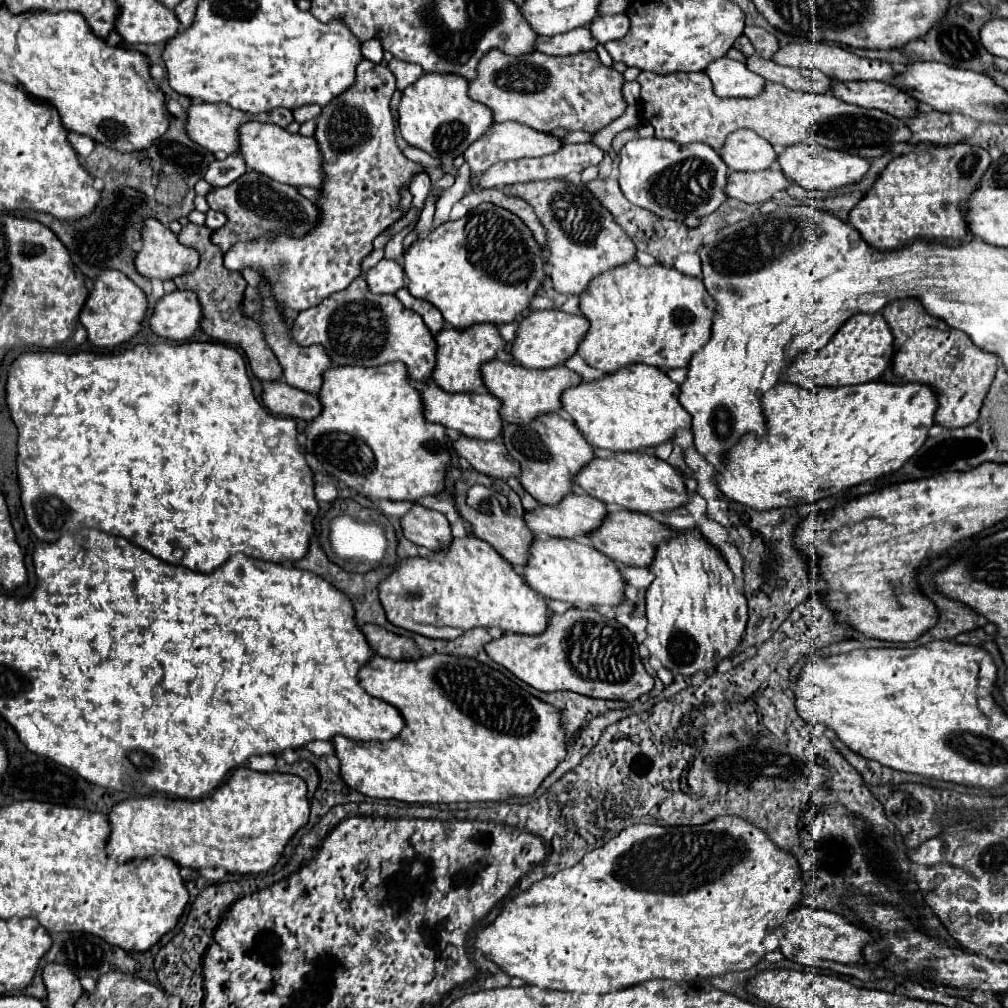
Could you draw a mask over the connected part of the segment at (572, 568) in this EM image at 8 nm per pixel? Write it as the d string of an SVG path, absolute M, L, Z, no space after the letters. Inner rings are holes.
M535 539L525 569L525 581L543 597L579 607L617 607L625 599L627 585L621 569L607 555L601 555L593 545L575 539Z

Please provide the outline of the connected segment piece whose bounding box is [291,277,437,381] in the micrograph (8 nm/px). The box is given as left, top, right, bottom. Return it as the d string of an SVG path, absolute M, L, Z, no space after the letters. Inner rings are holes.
M363 277L353 279L353 283L351 283L345 291L339 291L337 295L329 295L329 299L323 299L317 307L311 307L309 311L301 311L301 313L297 315L297 319L293 321L293 329L291 329L291 333L293 333L293 341L297 341L297 345L301 345L301 347L309 347L309 345L323 345L323 347L327 349L327 355L333 359L333 365L379 367L379 365L387 365L387 363L401 361L401 363L405 363L405 365L409 367L409 373L411 373L413 381L423 381L423 379L429 379L429 377L433 375L433 369L435 369L435 363L437 363L437 357L435 357L435 355L437 355L437 341L435 341L433 333L425 327L425 323L423 323L421 315L417 315L415 311L409 311L407 307L401 307L401 301L397 301L397 299L395 299L395 295L373 295L373 293L369 293L369 287L367 287L367 283L365 283L365 279L363 279Z

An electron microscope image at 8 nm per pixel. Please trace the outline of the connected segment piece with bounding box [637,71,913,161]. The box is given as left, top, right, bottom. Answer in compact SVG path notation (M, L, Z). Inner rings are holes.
M645 71L637 77L641 83L641 111L643 119L655 127L655 137L659 139L669 139L679 145L687 143L707 143L713 149L721 149L725 145L725 139L729 133L737 129L753 129L757 135L767 139L777 151L797 145L797 143L819 143L823 147L839 149L839 151L849 151L851 155L861 155L869 161L885 155L891 151L891 145L897 143L907 143L911 139L911 129L905 125L905 121L881 111L881 109L863 109L851 103L845 103L837 99L831 93L819 95L819 93L801 93L787 89L785 85L773 85L767 83L765 91L757 97L751 99L721 99L713 93L711 79L705 73L673 73L673 75L657 75L651 71Z

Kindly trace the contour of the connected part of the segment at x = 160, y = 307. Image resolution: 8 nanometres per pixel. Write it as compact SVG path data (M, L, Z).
M175 291L157 301L149 325L159 337L185 343L201 331L201 317L203 311L197 295L193 295L193 291Z

